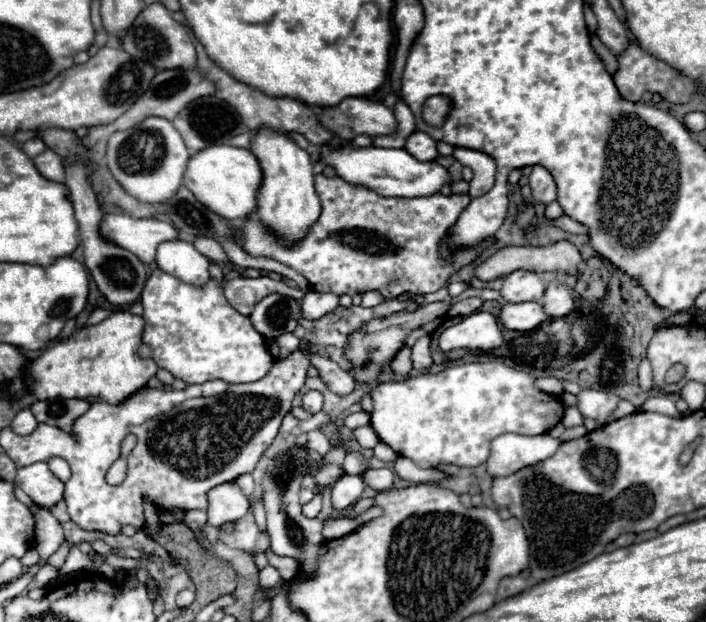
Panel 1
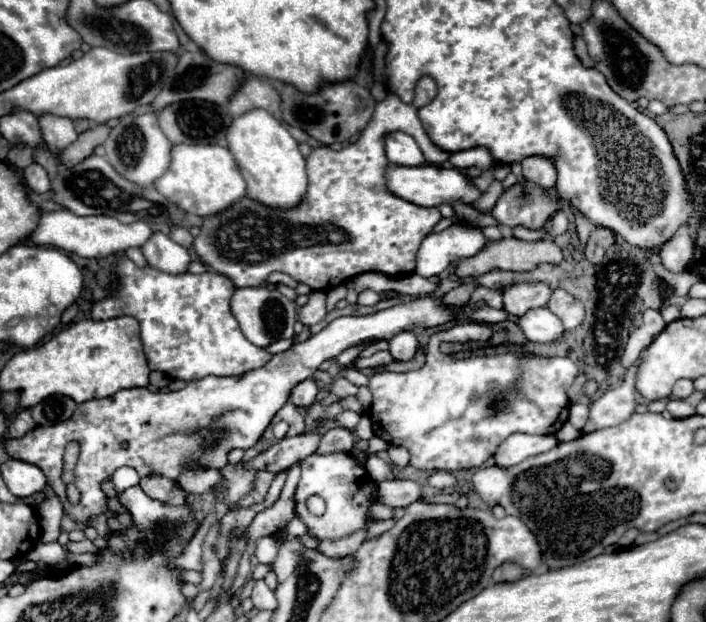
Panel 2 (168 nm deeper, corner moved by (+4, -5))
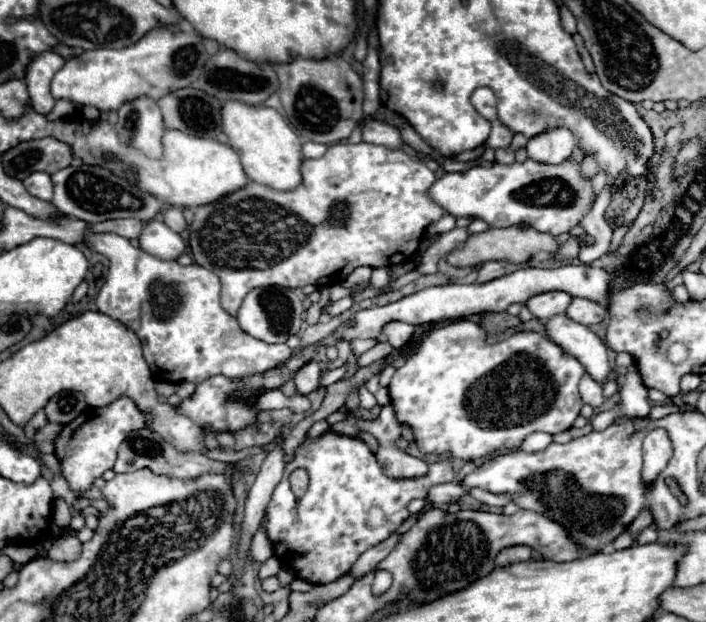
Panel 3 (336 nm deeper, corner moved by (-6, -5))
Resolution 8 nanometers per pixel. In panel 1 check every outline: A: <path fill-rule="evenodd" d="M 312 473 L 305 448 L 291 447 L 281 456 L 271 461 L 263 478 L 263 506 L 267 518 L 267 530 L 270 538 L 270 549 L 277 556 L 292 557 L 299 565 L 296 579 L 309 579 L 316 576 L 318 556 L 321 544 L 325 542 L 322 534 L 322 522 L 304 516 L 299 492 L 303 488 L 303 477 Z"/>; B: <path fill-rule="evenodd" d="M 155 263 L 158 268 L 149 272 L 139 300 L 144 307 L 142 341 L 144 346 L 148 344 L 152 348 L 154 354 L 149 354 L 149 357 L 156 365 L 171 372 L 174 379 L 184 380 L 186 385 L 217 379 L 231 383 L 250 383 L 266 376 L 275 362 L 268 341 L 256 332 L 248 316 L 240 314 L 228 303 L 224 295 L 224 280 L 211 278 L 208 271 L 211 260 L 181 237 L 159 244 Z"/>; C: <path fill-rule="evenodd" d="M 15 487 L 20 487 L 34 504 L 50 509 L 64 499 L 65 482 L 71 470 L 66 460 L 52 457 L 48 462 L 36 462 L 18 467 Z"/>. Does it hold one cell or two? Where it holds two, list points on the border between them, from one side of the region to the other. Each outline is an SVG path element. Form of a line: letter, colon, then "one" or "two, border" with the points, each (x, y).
A: one
B: two, border (158, 268), (192, 284), (202, 284), (210, 277)
C: two, border (47, 462), (49, 469), (64, 483)

